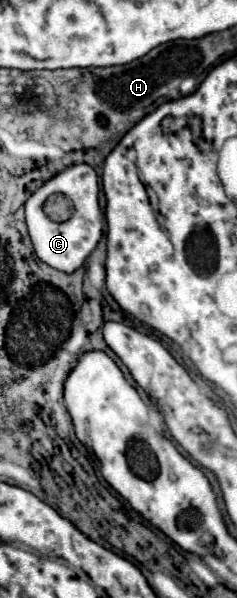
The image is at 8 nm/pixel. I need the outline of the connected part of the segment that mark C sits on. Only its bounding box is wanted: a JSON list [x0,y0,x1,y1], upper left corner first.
[26,164,102,274]

